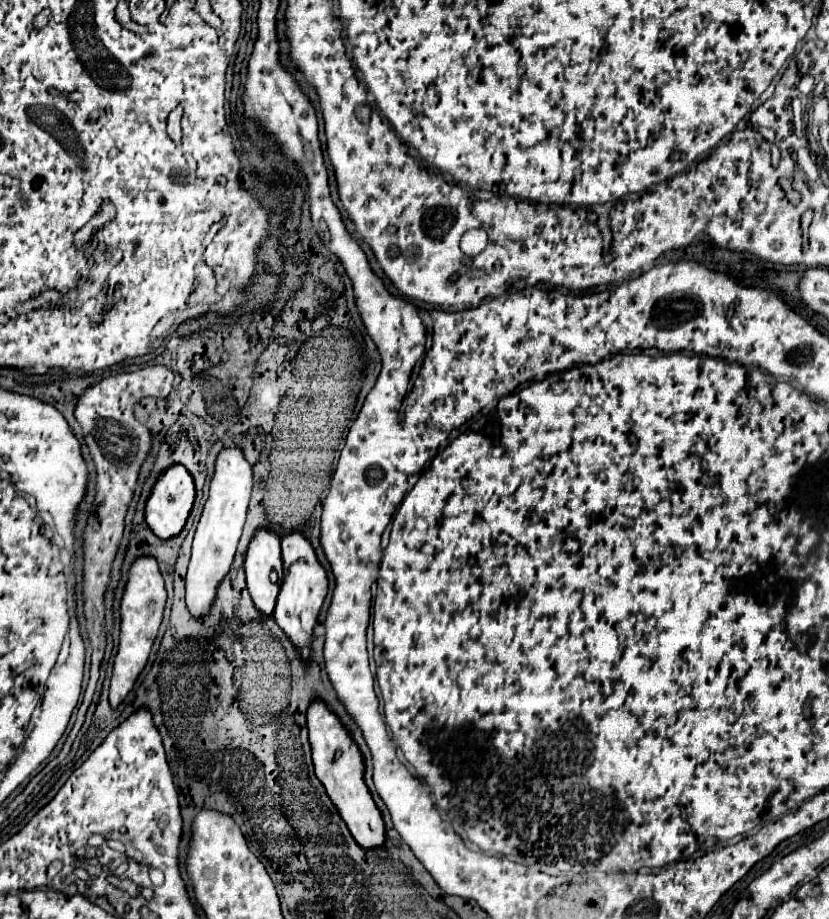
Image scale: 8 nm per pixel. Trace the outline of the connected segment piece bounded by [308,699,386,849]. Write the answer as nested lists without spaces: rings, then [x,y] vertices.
[[[316,699],[308,709],[308,731],[310,731],[310,745],[312,745],[312,759],[314,759],[314,773],[324,785],[328,797],[336,805],[340,817],[344,819],[346,827],[350,829],[356,843],[366,849],[378,849],[386,843],[386,829],[382,815],[372,801],[372,795],[364,783],[364,761],[362,753],[354,745],[348,731],[342,727],[340,719],[328,711],[328,707]]]

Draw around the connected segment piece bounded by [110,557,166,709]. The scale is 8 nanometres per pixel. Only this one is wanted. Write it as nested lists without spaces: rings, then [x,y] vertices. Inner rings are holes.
[[[140,557],[136,559],[136,563],[130,569],[130,577],[128,577],[128,585],[124,591],[124,599],[122,599],[122,625],[120,625],[120,649],[114,661],[114,675],[112,675],[112,683],[110,683],[110,707],[116,709],[126,695],[132,691],[138,675],[142,673],[142,669],[146,667],[148,655],[152,651],[154,639],[158,635],[162,617],[164,617],[164,607],[166,607],[166,587],[164,587],[164,579],[158,571],[158,565],[152,557]]]

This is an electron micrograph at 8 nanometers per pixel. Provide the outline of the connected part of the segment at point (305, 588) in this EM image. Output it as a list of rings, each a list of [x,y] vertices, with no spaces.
[[[290,531],[282,537],[282,559],[284,559],[284,581],[274,609],[274,619],[276,625],[284,631],[284,635],[292,641],[296,651],[300,651],[300,659],[304,659],[304,663],[310,663],[316,619],[324,603],[324,597],[328,593],[326,571],[318,563],[312,545],[306,541],[306,537],[300,531]]]

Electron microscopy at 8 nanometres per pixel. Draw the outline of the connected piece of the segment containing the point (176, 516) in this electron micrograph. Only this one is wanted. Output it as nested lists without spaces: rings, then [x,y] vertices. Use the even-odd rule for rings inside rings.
[[[172,465],[154,485],[146,503],[146,521],[160,539],[176,537],[192,511],[196,497],[194,481],[182,465]]]

